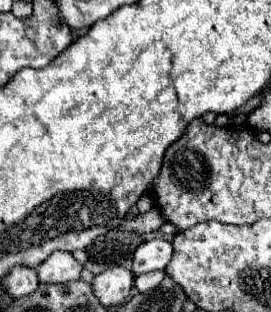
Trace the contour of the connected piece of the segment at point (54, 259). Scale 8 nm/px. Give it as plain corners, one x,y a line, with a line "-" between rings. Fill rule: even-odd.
53,252
43,264
37,266
37,276
41,282
49,284
65,284
79,280
81,264
67,252

